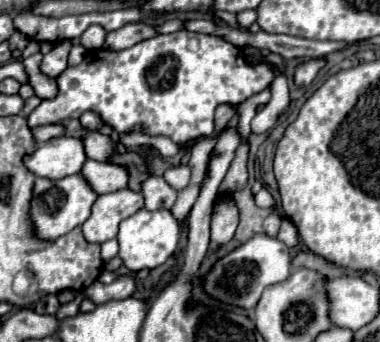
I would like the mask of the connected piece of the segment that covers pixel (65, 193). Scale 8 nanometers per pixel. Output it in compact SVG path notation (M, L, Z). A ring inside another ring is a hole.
M70 175L58 181L50 179L36 179L32 187L32 201L30 201L30 221L34 235L44 241L56 241L58 237L70 233L74 227L80 227L96 201L96 193L88 189L88 183L80 175Z

